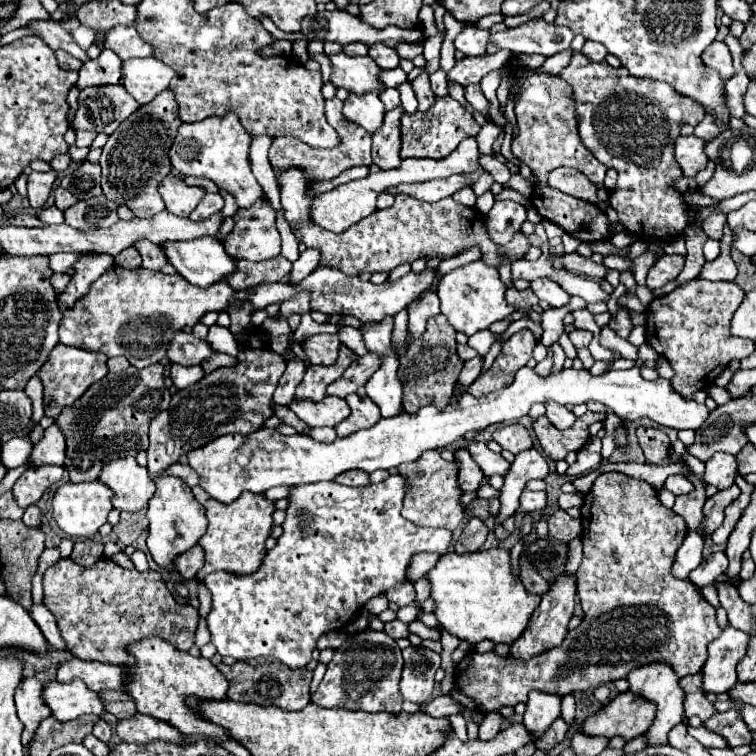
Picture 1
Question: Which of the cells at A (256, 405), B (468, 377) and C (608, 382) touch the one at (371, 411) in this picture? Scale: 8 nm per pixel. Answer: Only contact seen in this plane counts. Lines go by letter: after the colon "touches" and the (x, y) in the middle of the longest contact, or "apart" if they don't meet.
A: apart
B: apart
C: touches (359, 429)

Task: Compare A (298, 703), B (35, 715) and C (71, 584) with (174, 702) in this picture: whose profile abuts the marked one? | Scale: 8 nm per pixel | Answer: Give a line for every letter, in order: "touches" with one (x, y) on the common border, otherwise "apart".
A: touches (226, 678)
B: apart
C: touches (150, 637)

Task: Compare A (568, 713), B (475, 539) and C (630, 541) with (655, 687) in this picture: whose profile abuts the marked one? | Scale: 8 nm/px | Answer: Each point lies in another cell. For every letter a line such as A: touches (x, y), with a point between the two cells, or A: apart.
A: apart
B: apart
C: touches (652, 663)

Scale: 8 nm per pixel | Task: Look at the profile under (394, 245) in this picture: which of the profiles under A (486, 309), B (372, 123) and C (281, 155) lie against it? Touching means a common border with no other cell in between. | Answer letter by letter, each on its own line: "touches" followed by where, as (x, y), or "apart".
A: touches (489, 264)
B: apart
C: touches (297, 169)

